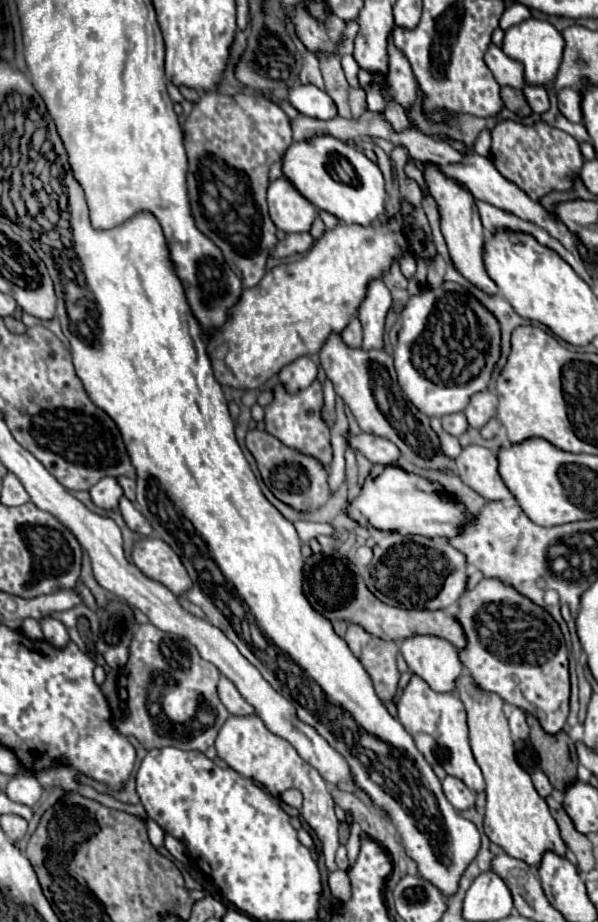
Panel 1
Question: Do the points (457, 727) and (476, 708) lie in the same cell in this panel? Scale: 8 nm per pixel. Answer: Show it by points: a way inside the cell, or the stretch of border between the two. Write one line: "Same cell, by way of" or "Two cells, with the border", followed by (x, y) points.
Two cells, with the border (454, 693), (465, 705), (469, 744), (471, 745), (473, 756), (483, 773), (486, 791)

